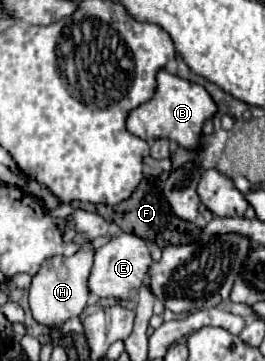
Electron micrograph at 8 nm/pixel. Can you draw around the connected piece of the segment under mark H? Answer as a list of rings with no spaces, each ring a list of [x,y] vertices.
[[[91,243],[83,245],[73,257],[53,257],[43,265],[43,269],[33,277],[29,287],[29,305],[37,323],[47,327],[61,327],[71,317],[79,317],[87,307],[87,277],[93,265]]]

